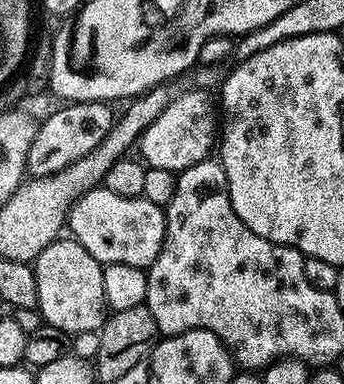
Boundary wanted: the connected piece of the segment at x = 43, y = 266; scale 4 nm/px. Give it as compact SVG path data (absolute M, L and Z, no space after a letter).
M59 237L54 243L48 245L32 263L38 290L37 310L41 311L42 318L47 324L61 331L66 331L72 337L89 331L101 331L103 323L108 318L108 308L104 297L103 264L99 263L84 245L80 245L72 237Z

